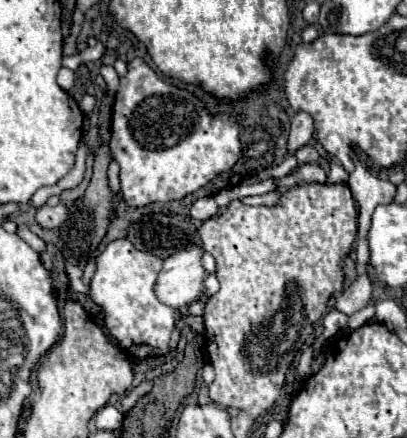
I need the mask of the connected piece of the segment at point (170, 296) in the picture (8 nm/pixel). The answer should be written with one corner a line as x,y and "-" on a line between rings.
188,247
164,261
154,285
154,291
162,303
178,311
182,305
190,305
192,301
202,301
206,297
202,289
206,279
206,271
200,263
202,253
204,249
200,247

